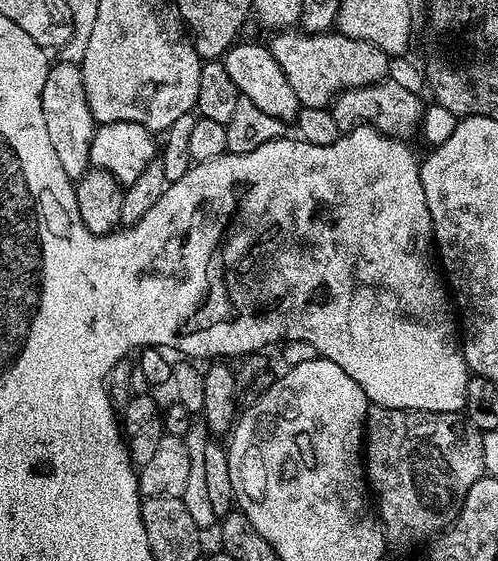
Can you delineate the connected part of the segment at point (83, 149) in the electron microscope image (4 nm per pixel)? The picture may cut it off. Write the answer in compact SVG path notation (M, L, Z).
M56 62L48 69L46 86L42 86L42 114L46 117L46 131L50 133L50 146L62 162L62 170L73 182L81 180L90 165L90 146L94 121L86 102L86 90L82 86L82 74L74 64Z

